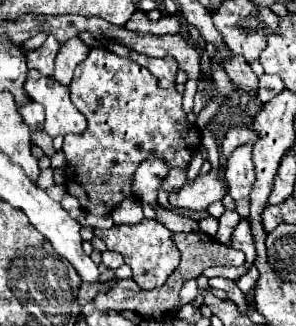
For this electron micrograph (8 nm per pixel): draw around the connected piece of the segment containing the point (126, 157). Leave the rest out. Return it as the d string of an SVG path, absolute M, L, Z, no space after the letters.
M93 47L87 59L77 65L69 91L73 105L87 117L89 123L81 135L65 135L63 141L63 153L67 157L67 167L65 167L67 187L69 193L79 199L85 213L109 215L111 209L119 205L123 199L135 197L131 193L131 179L137 165L143 159L157 155L165 159L169 167L187 167L191 157L197 153L197 147L201 145L199 133L191 133L197 129L195 125L187 123L187 117L181 107L183 97L175 91L175 87L169 89L159 87L157 77L147 67L137 65L129 57L119 57L103 47Z

